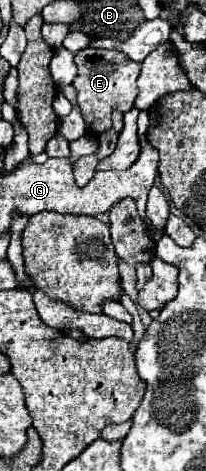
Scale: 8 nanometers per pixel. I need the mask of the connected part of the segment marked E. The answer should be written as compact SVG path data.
M90 47L78 51L74 57L74 63L78 67L78 75L72 85L78 91L78 105L86 121L86 133L90 137L100 137L106 129L112 127L112 121L110 121L112 111L125 113L134 107L134 101L138 95L136 79L140 75L140 63L132 61L122 51L90 49Z

